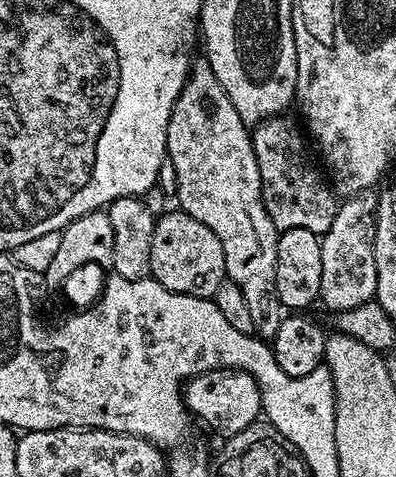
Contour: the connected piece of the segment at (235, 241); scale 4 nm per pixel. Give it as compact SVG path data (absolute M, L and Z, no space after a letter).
M205 57L196 58L173 105L167 130L167 158L173 161L173 169L177 169L175 195L182 211L189 213L189 217L197 217L201 225L217 233L217 241L221 241L221 253L225 253L226 278L237 285L237 289L241 289L241 297L245 297L245 306L253 316L258 338L270 341L275 338L277 329L281 329L281 321L285 318L285 308L279 300L275 284L280 231L273 225L263 204L261 169L257 165L251 136L248 124L237 113L233 101L229 101L229 93L225 93L225 85L217 81L217 73L213 73L209 61Z

